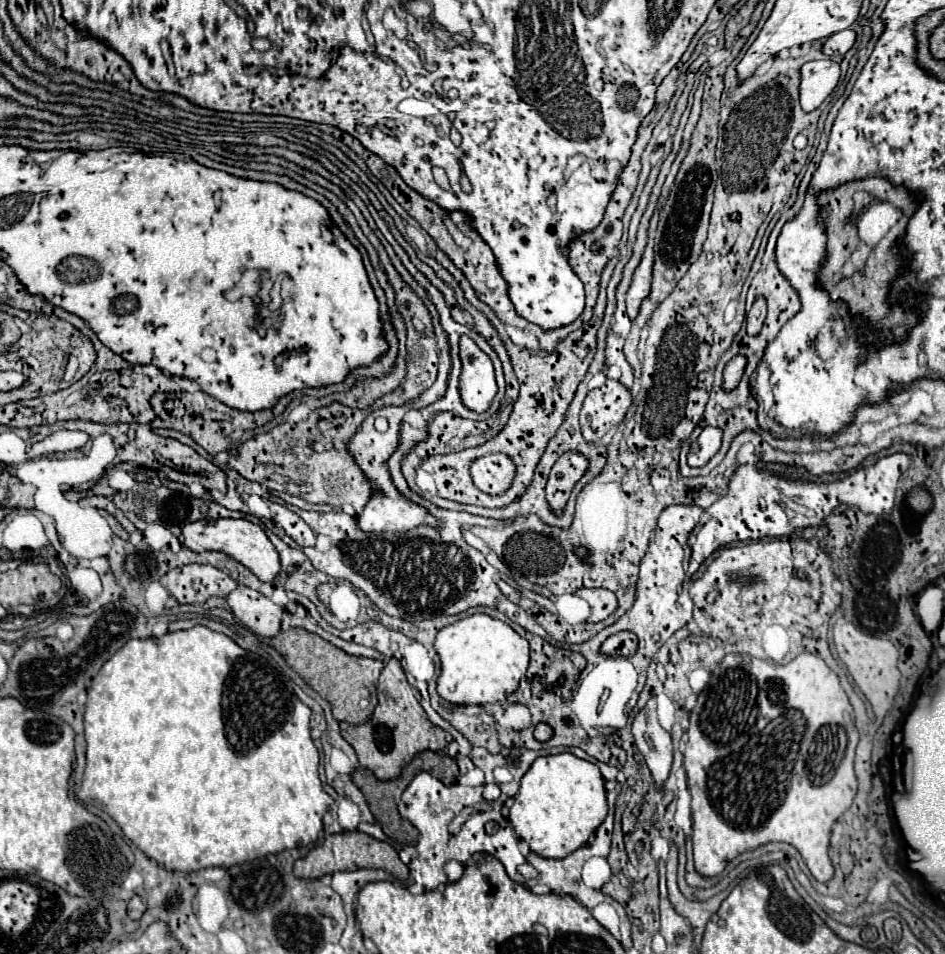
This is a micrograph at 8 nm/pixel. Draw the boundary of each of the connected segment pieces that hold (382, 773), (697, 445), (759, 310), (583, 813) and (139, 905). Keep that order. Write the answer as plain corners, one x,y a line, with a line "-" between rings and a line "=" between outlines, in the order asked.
393,657
385,669
381,671
381,677
379,677
379,685
377,685
377,707
373,711
373,717
363,723
363,725
347,725
347,723
341,723
341,735
343,739
347,739
347,743
351,743
351,747
355,749
357,757
359,757
359,765
361,767
367,767
373,771
373,775
381,781
389,781
389,779
397,779
403,771
403,767
421,751
443,751
447,747
447,733
441,729
441,727
435,727
429,719
427,719
427,713
423,711
421,707
421,693
407,683
405,679
405,673
403,673
403,667
401,663
=
705,427
701,435
691,444
687,463
689,467
703,467
721,447
721,429
=
763,297
757,298
757,301
753,303
751,311
747,313
747,335
755,337
761,333
761,327
763,327
763,321
765,321
765,315
767,315
767,304
763,301
=
573,753
537,757
523,775
509,813
515,833
529,843
531,851
545,859
563,859
583,847
605,817
607,799
601,771
597,765
575,757
=
139,895
131,897
131,901
129,901
129,917
131,919
141,919
141,915
145,913
145,909
147,909
147,905
141,901

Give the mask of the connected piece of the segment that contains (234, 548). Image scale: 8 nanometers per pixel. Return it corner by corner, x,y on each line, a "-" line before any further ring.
217,519
217,521
195,521
183,527
183,545
191,551
223,551
241,565
245,565
251,573
255,573
261,581
271,581
279,573
279,553
275,545
269,541
265,531
247,521
247,519

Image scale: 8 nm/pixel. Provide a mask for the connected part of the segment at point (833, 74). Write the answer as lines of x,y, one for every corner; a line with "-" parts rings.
811,61
805,63
801,73
801,107
805,113
811,113
819,107
819,101
825,101
835,85
839,83
839,65
835,61

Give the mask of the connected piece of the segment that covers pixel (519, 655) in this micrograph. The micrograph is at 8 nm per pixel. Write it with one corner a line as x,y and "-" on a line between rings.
475,613
443,627
435,637
435,651
441,659
437,693
455,705
485,705
505,701
529,665
529,643
507,623
485,613

